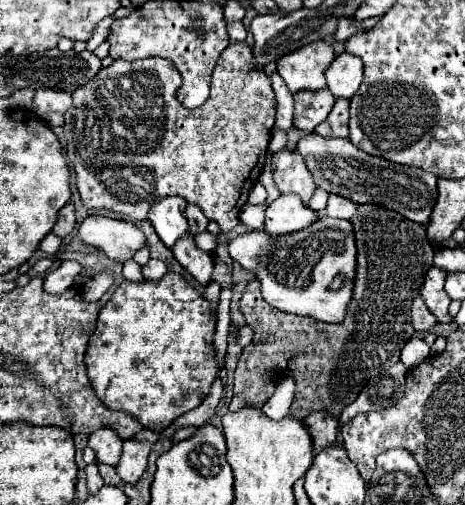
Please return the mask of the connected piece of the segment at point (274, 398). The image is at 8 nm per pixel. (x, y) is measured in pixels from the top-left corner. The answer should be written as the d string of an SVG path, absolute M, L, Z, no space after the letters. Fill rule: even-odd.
M283 377L277 381L275 393L271 395L271 399L263 405L263 411L271 417L271 419L283 419L289 409L291 409L291 401L293 401L293 391L295 391L295 379L293 377Z

